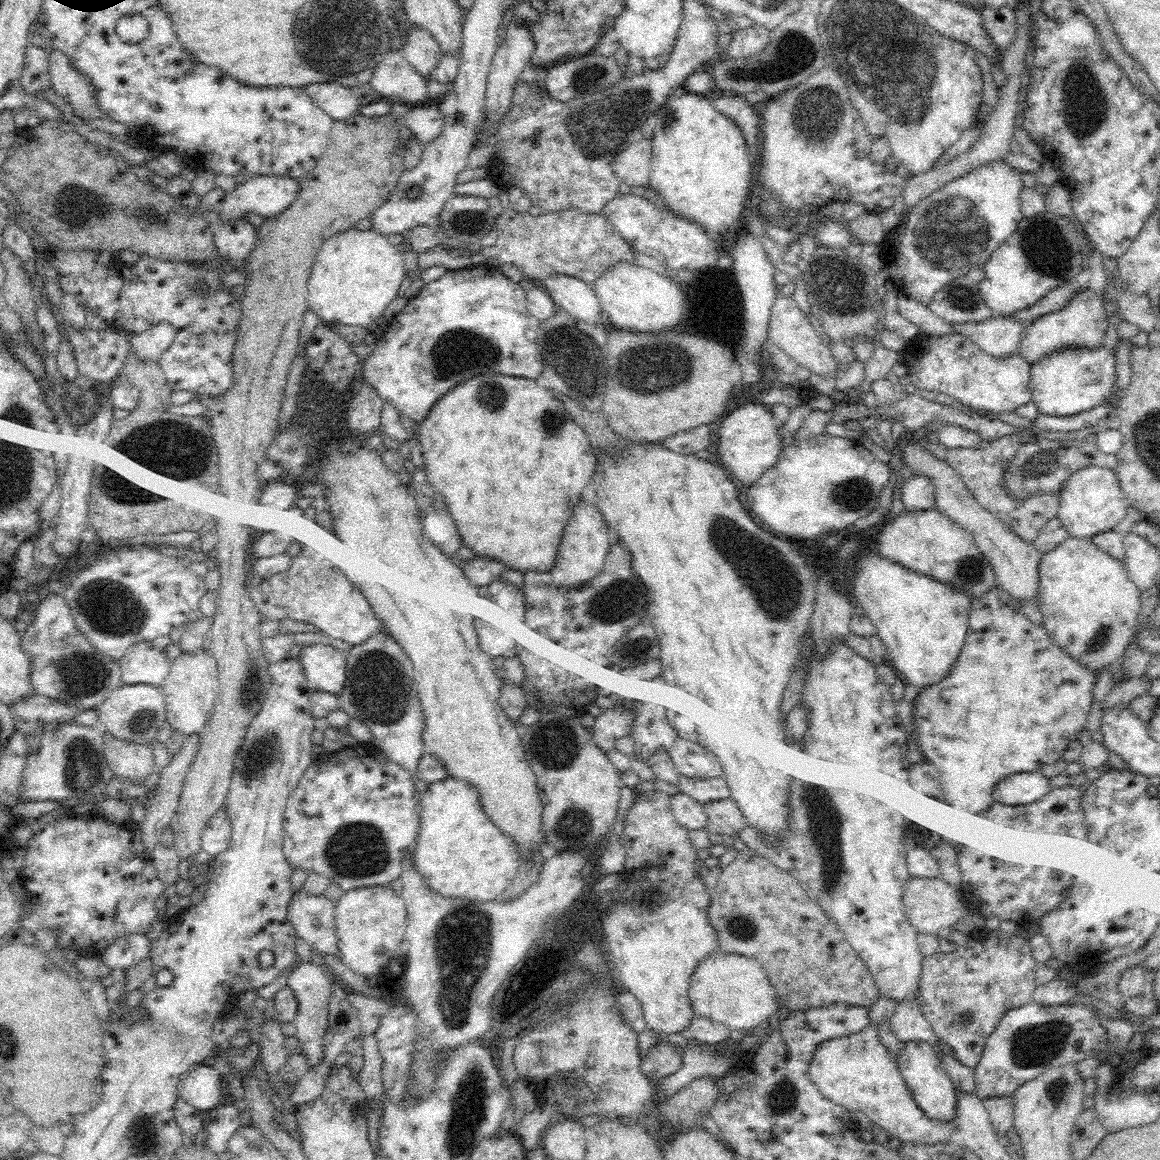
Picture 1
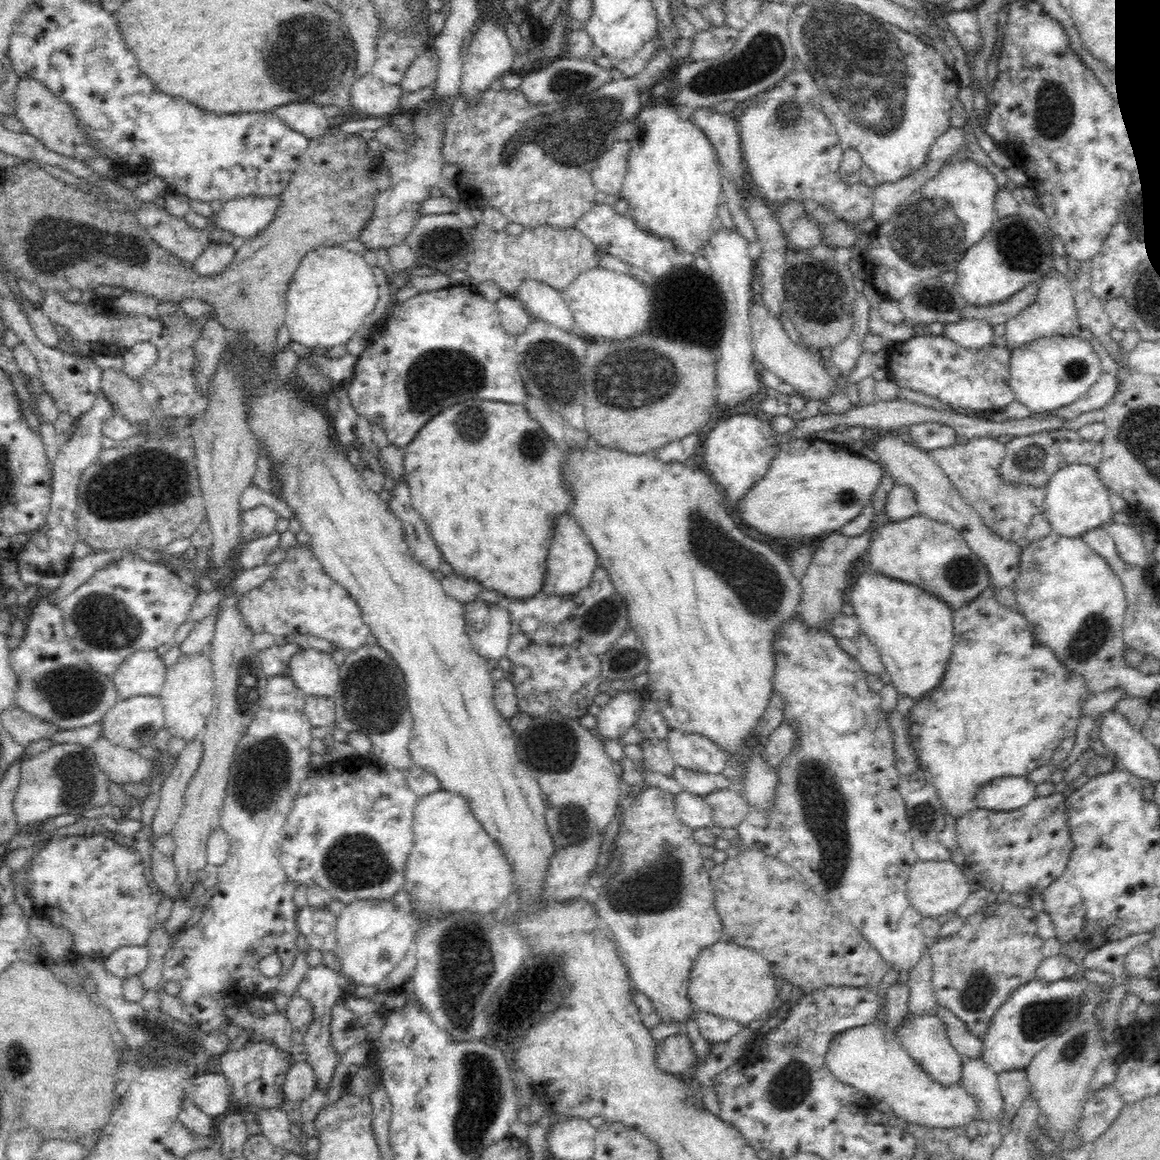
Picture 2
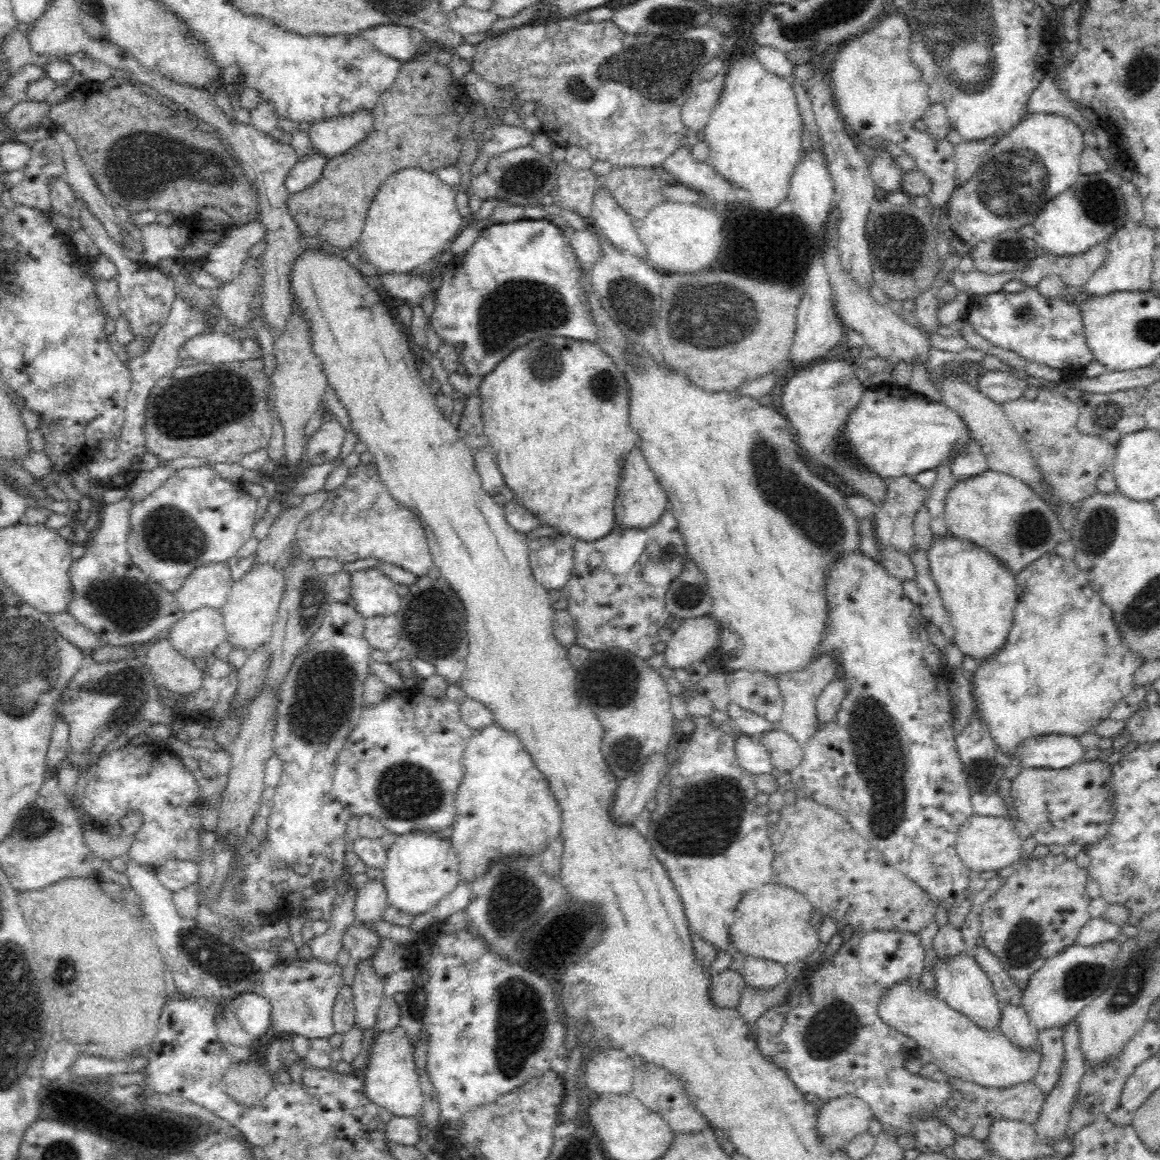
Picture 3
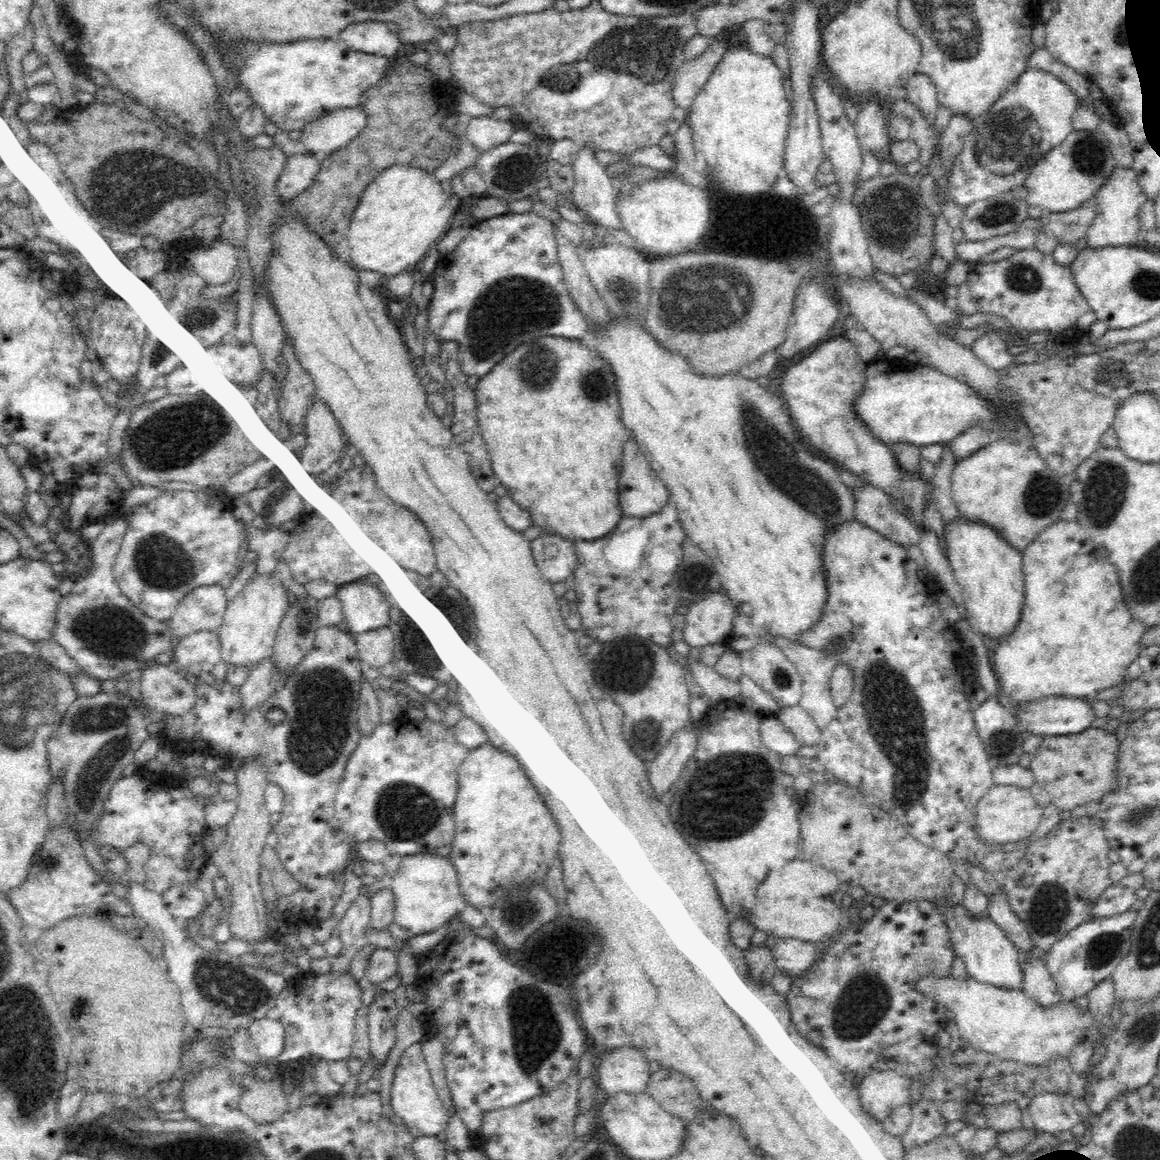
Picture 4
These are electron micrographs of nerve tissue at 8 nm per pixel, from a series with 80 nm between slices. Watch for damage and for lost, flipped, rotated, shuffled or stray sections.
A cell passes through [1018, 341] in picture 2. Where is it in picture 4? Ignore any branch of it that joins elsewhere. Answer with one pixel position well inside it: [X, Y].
[1120, 203]

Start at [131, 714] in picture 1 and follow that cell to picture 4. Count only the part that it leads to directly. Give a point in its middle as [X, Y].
[196, 655]

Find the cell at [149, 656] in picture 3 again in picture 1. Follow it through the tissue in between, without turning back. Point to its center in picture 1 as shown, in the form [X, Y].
[134, 763]

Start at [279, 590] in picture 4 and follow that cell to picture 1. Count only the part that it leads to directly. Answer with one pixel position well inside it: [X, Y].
[192, 690]

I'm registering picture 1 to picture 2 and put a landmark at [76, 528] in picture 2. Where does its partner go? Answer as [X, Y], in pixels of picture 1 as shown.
[85, 512]

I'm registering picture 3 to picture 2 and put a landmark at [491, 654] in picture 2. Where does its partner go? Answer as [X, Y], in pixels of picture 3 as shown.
[555, 588]

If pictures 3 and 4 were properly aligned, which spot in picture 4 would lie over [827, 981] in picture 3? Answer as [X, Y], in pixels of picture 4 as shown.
[857, 960]

